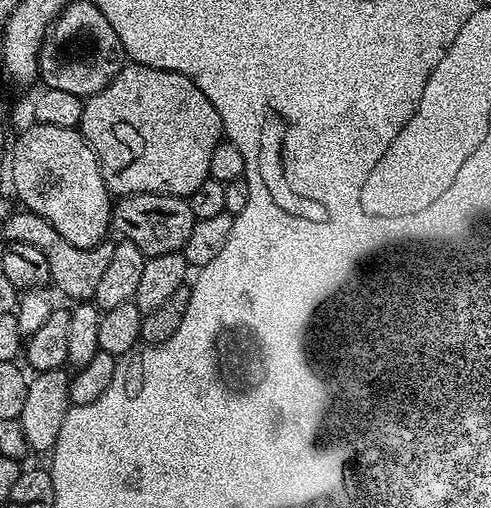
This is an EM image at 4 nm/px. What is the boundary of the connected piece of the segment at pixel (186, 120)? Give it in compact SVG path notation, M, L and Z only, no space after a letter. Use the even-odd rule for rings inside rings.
M135 62L121 67L119 74L101 92L84 100L78 131L95 152L104 185L116 198L137 196L139 192L191 197L191 192L198 191L204 180L209 179L210 154L214 154L216 147L222 143L218 110L214 110L206 94L202 94L193 80L181 72L167 72Z

